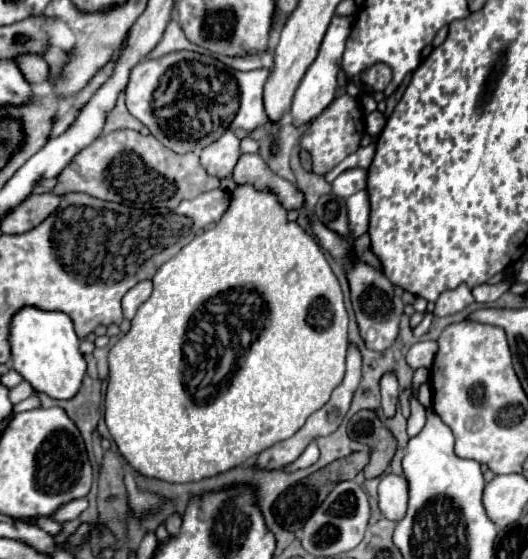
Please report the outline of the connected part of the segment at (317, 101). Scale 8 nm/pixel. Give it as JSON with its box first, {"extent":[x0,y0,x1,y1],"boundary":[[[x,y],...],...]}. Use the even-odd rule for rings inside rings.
{"extent":[292,16,352,128],"boundary":[[[336,16],[326,34],[324,34],[324,40],[322,40],[322,46],[320,46],[320,52],[316,56],[316,60],[312,62],[312,66],[306,70],[296,94],[294,94],[294,102],[292,102],[292,124],[298,128],[298,126],[304,126],[308,122],[312,122],[316,116],[320,116],[320,112],[334,100],[336,96],[336,88],[338,88],[338,70],[340,70],[340,62],[342,62],[342,54],[344,54],[344,46],[346,46],[346,38],[352,30],[352,20],[350,18],[342,18],[342,16]]]}

